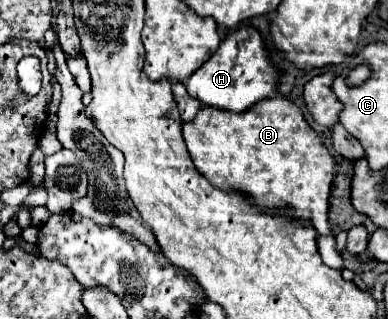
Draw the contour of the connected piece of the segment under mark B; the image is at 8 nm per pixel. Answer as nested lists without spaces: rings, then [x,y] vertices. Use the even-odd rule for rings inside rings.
[[[275,95],[255,103],[241,113],[203,105],[195,119],[183,123],[183,137],[195,167],[205,173],[217,187],[233,187],[245,191],[261,207],[269,209],[289,205],[293,209],[293,217],[313,223],[321,235],[333,235],[329,225],[329,197],[333,179],[337,175],[337,161],[323,145],[321,137],[309,127],[303,111],[293,101],[285,99],[283,95]]]

